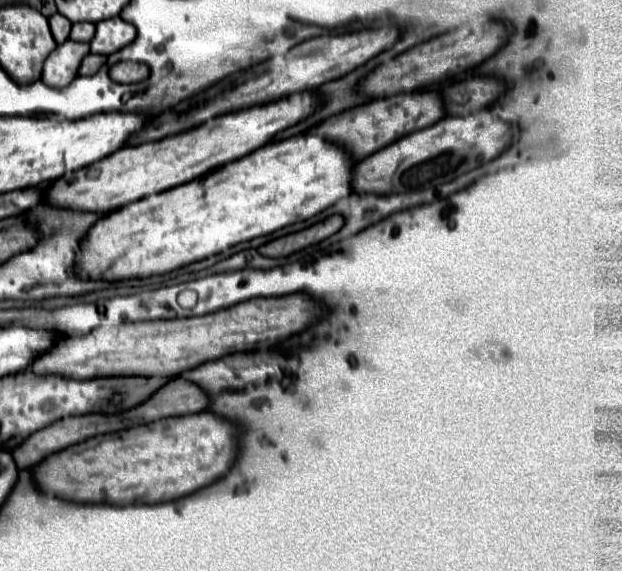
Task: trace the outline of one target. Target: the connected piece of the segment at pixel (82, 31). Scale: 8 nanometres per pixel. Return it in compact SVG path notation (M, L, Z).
M74 23L72 31L70 31L70 39L86 41L88 43L94 37L94 31L96 31L94 23Z

